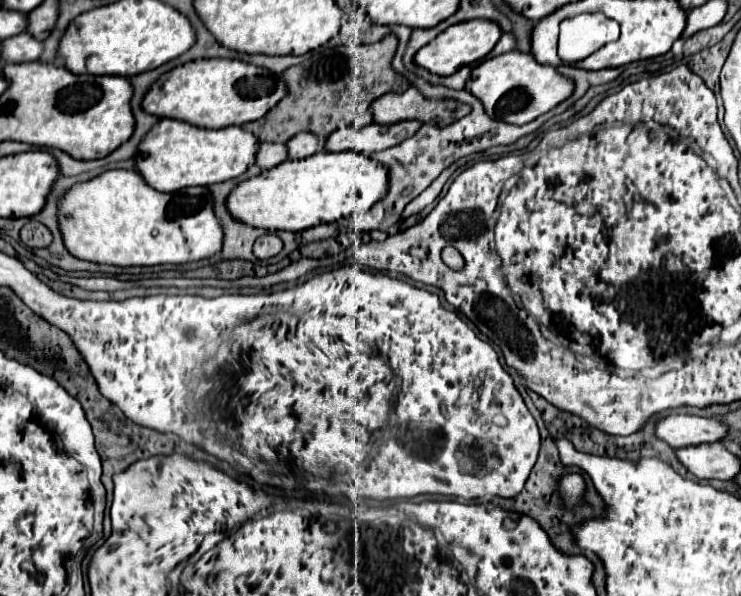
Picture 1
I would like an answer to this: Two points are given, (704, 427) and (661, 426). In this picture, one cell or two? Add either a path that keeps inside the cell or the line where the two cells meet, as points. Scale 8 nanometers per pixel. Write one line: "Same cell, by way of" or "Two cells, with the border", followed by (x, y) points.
Same cell, by way of (682, 427)

